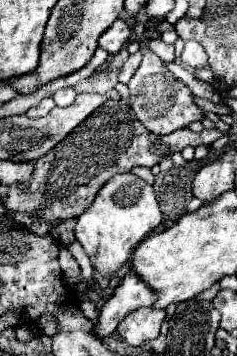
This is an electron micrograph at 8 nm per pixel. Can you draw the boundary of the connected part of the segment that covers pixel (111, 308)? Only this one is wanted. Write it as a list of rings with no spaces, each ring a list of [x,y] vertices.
[[[129,272],[121,280],[121,284],[113,292],[113,296],[103,304],[95,334],[99,338],[109,336],[111,332],[115,332],[117,324],[129,312],[143,308],[143,306],[151,306],[155,302],[155,298],[157,298],[157,292],[151,290],[151,286],[147,286],[147,282],[143,282],[143,278],[139,278],[139,274]]]

